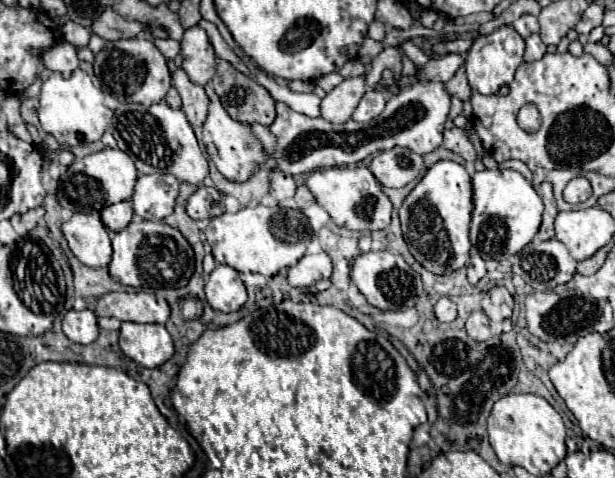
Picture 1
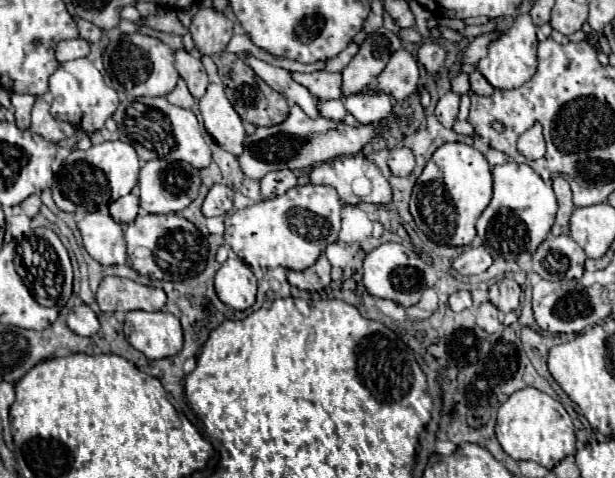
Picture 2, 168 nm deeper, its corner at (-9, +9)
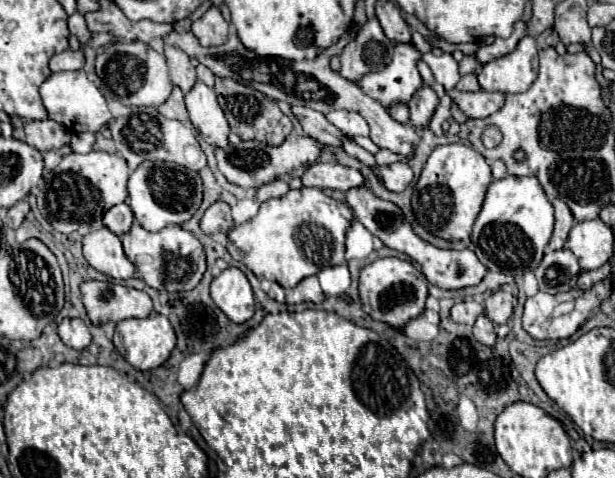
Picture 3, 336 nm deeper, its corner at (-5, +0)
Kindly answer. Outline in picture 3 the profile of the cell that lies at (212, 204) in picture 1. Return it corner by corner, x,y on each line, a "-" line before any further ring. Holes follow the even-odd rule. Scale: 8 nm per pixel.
213,202
201,218
201,230
205,234
227,232
231,226
233,226
233,218
231,218
231,208
227,202

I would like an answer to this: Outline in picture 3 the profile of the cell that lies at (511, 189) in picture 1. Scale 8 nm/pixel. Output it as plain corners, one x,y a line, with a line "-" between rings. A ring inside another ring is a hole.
505,176
493,180
483,208
473,224
471,242
477,258
493,272
519,274
535,270
543,258
543,248
552,236
555,224
554,208
547,200
537,178

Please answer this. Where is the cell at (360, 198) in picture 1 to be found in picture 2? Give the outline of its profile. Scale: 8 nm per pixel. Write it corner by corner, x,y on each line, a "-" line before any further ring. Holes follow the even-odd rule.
361,153
351,155
351,157
337,157
333,161
315,165
309,177
311,177
313,185
331,185
331,187
335,187
345,205
357,205
357,203
363,203
363,201
381,205
381,203
391,201
391,187
389,187
387,179
381,175
379,167

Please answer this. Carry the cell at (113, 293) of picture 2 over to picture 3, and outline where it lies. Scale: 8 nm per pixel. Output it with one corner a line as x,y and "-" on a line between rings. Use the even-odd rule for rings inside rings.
83,282
83,304
93,324
121,322
125,318
147,318
153,312
149,294
113,282

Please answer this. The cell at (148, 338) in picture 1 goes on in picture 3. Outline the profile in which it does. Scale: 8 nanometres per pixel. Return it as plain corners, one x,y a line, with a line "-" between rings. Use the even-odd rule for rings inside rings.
157,312
143,320
123,320
115,328
119,348
125,348
125,360
137,370
163,366
175,348
175,330
169,320

